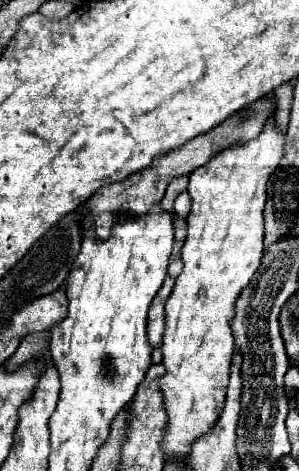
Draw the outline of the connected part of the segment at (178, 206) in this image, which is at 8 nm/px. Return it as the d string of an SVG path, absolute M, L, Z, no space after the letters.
M182 192L178 198L176 198L176 204L174 204L174 210L176 210L176 216L180 216L182 220L186 220L186 216L190 214L190 206L192 206L192 200L190 200L190 194L188 192Z

